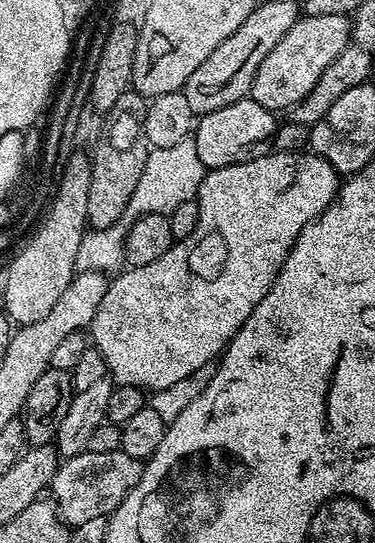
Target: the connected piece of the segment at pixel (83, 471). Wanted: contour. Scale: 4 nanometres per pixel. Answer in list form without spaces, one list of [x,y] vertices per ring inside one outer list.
[[[122,449],[114,452],[90,452],[84,450],[72,458],[63,459],[56,467],[50,487],[51,501],[55,502],[60,519],[69,527],[94,520],[97,516],[107,518],[115,512],[118,504],[138,484],[144,467],[141,459],[128,456]]]

